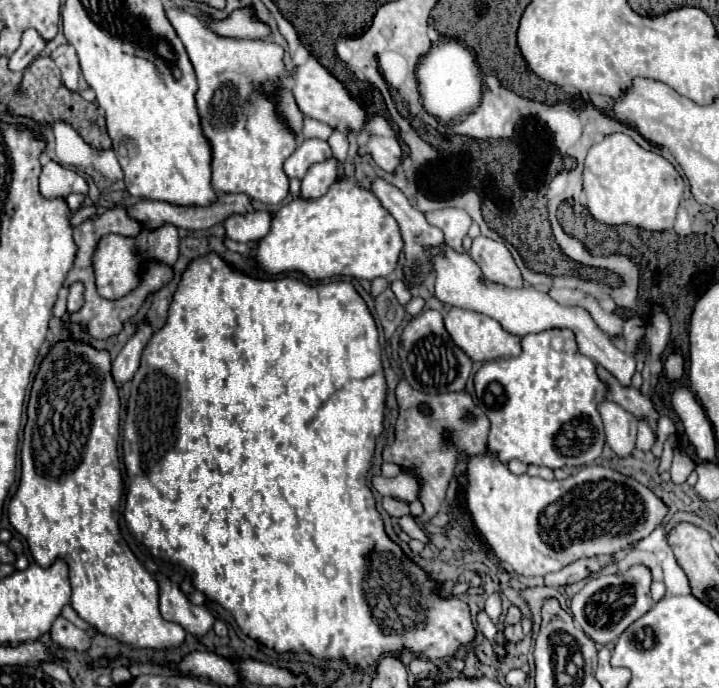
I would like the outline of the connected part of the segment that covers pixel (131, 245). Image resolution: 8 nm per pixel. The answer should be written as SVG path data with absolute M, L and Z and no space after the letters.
M169 224L167 228L157 228L155 232L143 228L141 234L135 238L125 238L115 234L103 236L93 260L97 290L103 298L109 300L125 296L127 292L139 286L139 264L143 260L163 260L165 264L175 264L177 256L179 256L179 232L175 226Z

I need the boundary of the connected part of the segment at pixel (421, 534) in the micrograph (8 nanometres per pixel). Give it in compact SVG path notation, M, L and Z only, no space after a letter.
M403 516L403 518L399 518L399 524L401 524L401 528L411 536L411 538L419 538L419 540L423 540L423 542L431 542L429 540L429 536L427 536L427 532L423 530L423 528L419 528L419 524L413 520L413 518L409 518L409 516Z

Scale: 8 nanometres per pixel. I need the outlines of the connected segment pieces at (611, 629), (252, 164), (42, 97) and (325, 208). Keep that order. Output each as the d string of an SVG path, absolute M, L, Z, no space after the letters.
M643 564L631 566L625 572L617 574L603 574L587 580L587 584L571 598L569 612L575 618L575 624L581 626L581 630L597 644L609 644L615 642L621 632L633 624L637 618L647 614L653 606L653 598L649 594L651 586L651 570Z
M167 6L165 10L169 22L173 24L177 36L187 48L189 60L197 72L197 108L203 120L203 132L211 140L213 148L213 188L219 192L229 192L229 194L247 194L255 202L263 204L279 204L289 192L289 178L283 172L283 162L295 152L297 148L297 138L293 132L285 126L283 118L277 114L275 100L269 96L263 96L255 88L265 82L281 76L285 72L283 66L283 48L265 40L237 40L237 38L223 38L215 34L203 20L197 16L177 8L177 6Z
M41 56L25 68L23 92L25 92L23 96L15 94L11 98L11 102L7 104L9 116L31 118L33 122L37 122L41 126L53 126L55 122L67 122L91 148L95 148L95 150L111 148L111 140L109 140L107 128L105 128L105 118L99 114L99 108L93 102L83 100L77 92L69 92L63 86L61 70L55 66L55 62L49 56Z
M339 178L335 180L335 184L329 188L329 192L317 200L303 200L303 198L295 198L293 202L285 204L281 210L277 210L273 214L273 230L269 232L269 236L265 236L263 240L259 240L251 250L249 250L249 256L257 262L257 266L267 272L267 274L283 274L283 272L301 272L303 276L307 276L309 280L327 280L327 278L333 278L333 276L353 276L357 280L373 280L377 276L389 276L395 268L397 268L397 258L403 250L403 238L399 236L399 226L395 222L395 218L381 206L381 202L377 200L377 196L365 188L359 188L359 184L355 182L355 178Z

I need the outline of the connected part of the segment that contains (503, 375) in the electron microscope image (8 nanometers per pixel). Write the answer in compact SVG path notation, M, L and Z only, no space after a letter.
M551 330L523 336L519 356L485 362L477 370L473 384L475 384L475 404L485 412L485 416L491 422L487 448L491 448L503 464L517 458L525 464L537 464L547 468L563 468L563 466L571 468L571 466L591 464L595 458L601 456L605 436L597 404L599 400L603 400L607 388L599 384L593 360L579 352L575 336L571 336L571 332Z

